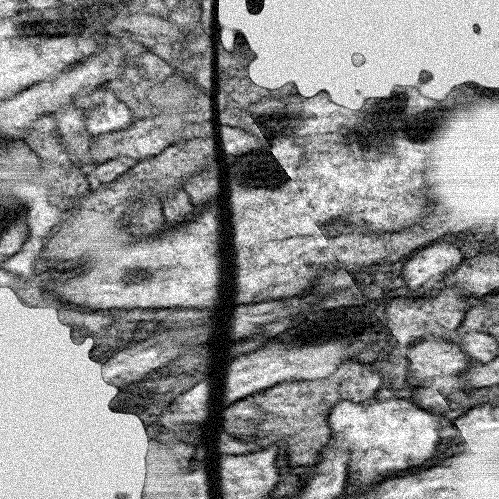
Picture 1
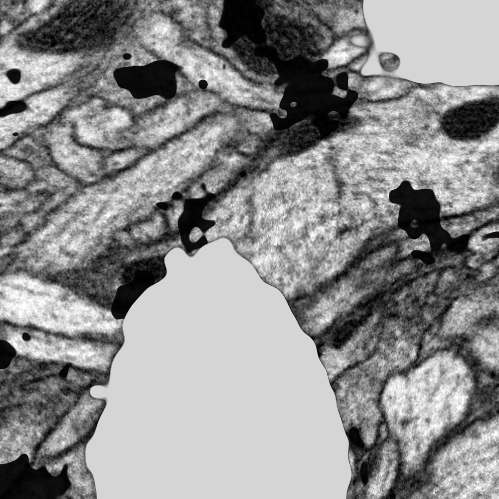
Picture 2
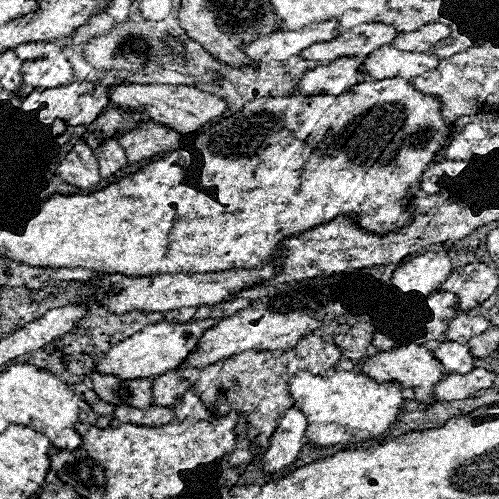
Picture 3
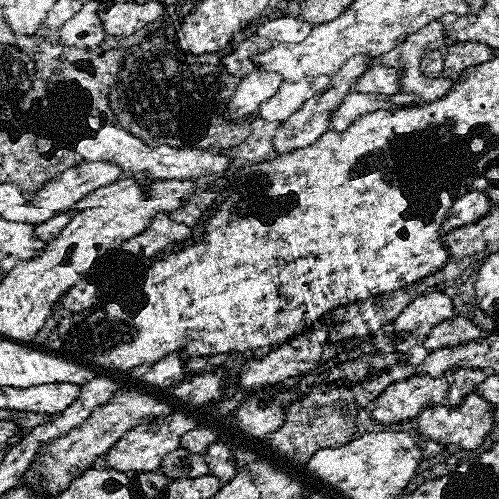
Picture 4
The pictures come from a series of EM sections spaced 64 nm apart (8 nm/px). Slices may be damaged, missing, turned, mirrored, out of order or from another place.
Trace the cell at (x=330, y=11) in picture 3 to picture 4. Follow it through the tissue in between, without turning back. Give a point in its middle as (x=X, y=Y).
(x=407, y=0)

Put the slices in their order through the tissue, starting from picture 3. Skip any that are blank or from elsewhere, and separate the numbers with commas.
3, 1, 2, 4

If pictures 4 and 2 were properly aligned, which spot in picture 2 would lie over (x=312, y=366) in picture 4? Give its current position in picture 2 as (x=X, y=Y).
(x=383, y=287)

